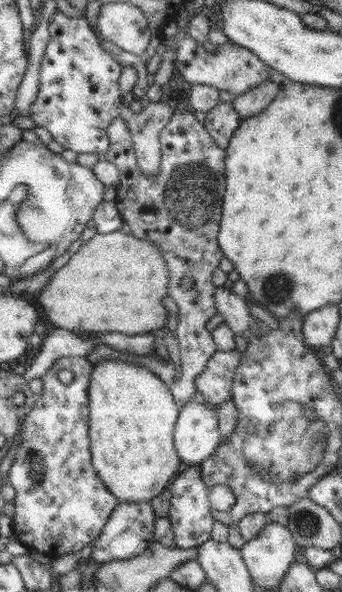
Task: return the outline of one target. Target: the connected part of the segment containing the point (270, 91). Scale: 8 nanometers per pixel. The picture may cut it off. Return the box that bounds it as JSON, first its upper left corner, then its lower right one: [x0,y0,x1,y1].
[233,79,283,119]

